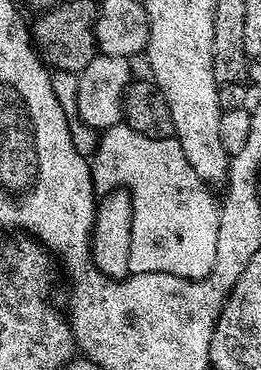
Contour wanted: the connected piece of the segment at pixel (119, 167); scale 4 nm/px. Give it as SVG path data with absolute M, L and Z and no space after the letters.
M118 123L103 129L99 135L104 157L98 164L98 172L104 176L116 176L115 183L127 188L132 195L133 228L130 234L129 273L174 274L189 278L203 278L212 273L216 264L216 247L220 237L220 210L218 200L212 197L213 189L198 178L182 154L182 146L174 138L151 140L138 134L129 124Z

